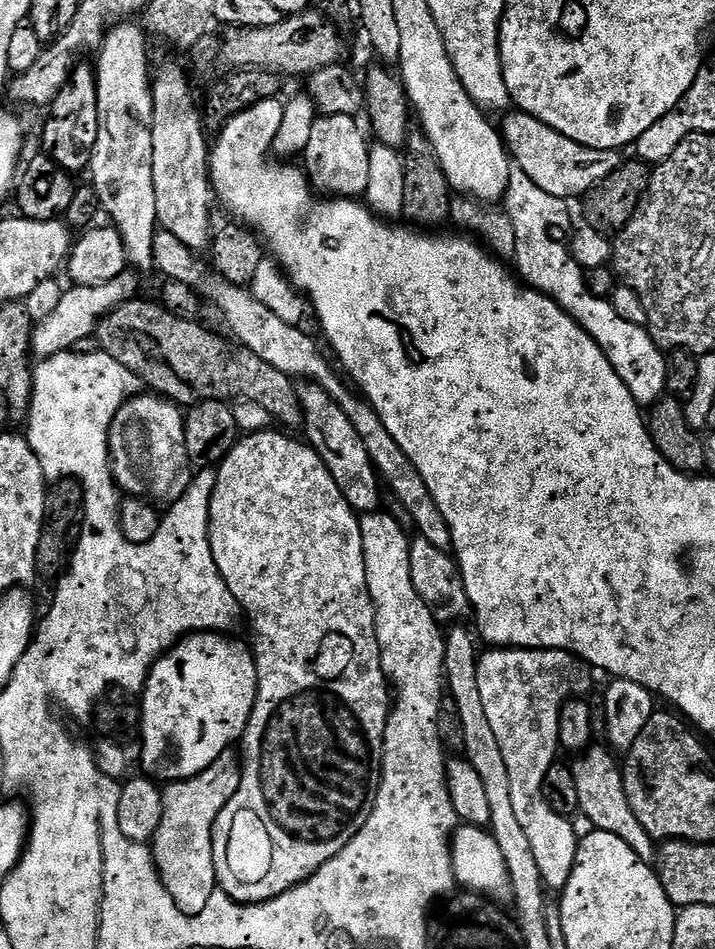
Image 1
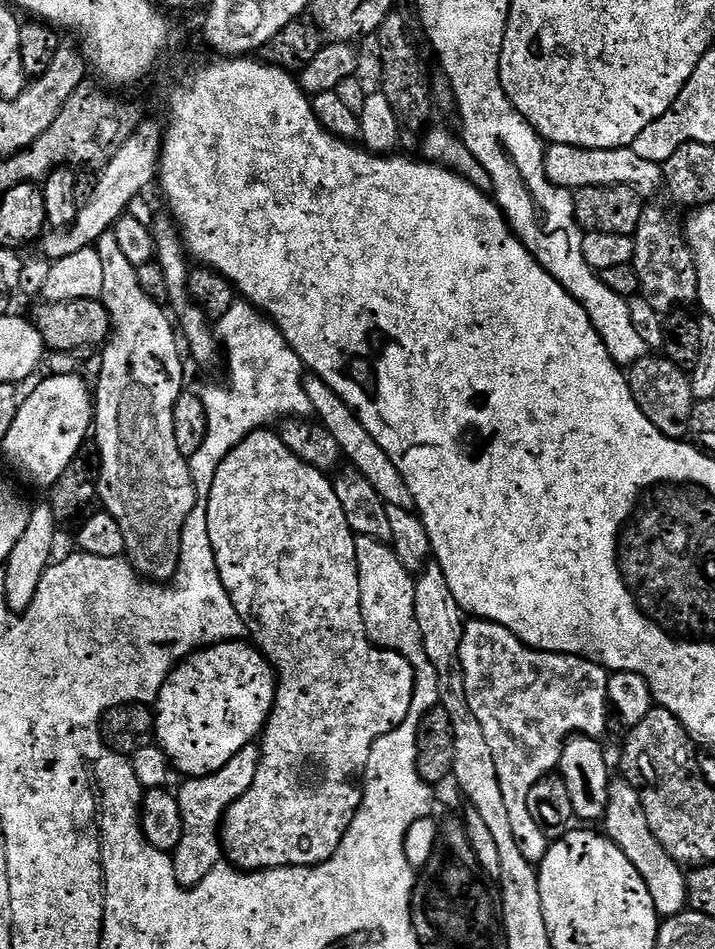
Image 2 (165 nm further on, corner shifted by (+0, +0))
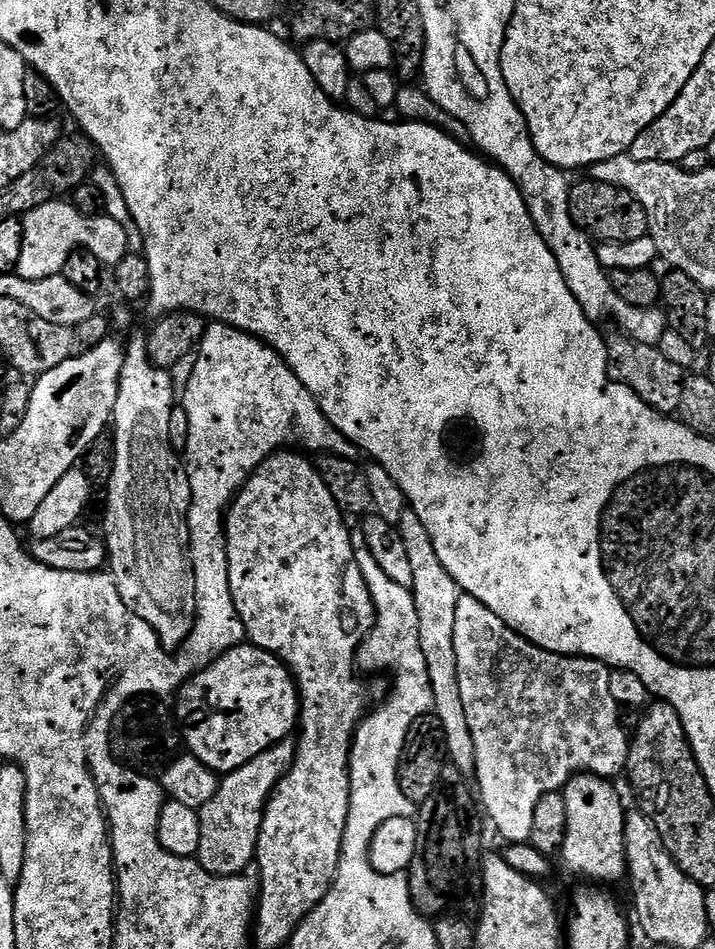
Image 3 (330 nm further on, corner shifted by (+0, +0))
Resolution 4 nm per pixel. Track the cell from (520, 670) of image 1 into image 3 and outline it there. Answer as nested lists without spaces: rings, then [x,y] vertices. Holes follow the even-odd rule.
[[[461,595],[458,611],[454,614],[454,654],[458,654],[458,687],[462,694],[462,706],[466,706],[466,723],[470,726],[470,734],[474,734],[474,758],[476,770],[474,780],[480,783],[478,800],[483,811],[492,819],[492,824],[505,836],[508,844],[522,844],[530,838],[530,825],[534,823],[534,806],[538,806],[538,798],[547,792],[559,792],[568,785],[572,777],[580,774],[591,774],[605,778],[616,778],[628,767],[629,733],[620,725],[620,705],[614,702],[614,694],[610,694],[610,674],[613,669],[600,660],[587,660],[585,656],[563,656],[550,650],[542,650],[534,646],[526,638],[522,638],[494,610],[482,606],[478,598]]]

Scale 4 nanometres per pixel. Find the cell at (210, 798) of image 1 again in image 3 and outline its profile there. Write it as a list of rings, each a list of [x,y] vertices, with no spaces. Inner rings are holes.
[[[289,738],[262,750],[258,758],[250,758],[246,766],[227,773],[206,806],[199,808],[202,838],[198,838],[195,859],[212,876],[238,876],[249,871],[256,859],[258,834],[262,830],[264,807],[278,782],[290,770],[296,757],[296,740]]]

